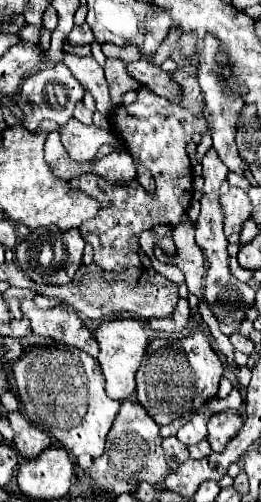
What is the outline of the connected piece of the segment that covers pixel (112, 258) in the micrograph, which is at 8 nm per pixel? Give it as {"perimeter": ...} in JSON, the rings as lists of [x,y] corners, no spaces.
{"perimeter":[[[176,71],[172,75],[182,87],[182,103],[174,105],[164,97],[154,95],[150,89],[142,87],[138,91],[138,101],[128,105],[114,107],[112,127],[120,139],[128,143],[132,155],[144,163],[156,181],[156,191],[146,193],[138,183],[130,187],[112,185],[96,175],[82,175],[70,183],[86,195],[102,203],[100,219],[91,219],[79,227],[82,239],[94,247],[94,263],[104,271],[126,271],[128,267],[140,267],[138,255],[138,237],[142,231],[152,229],[154,225],[174,227],[182,215],[188,211],[194,189],[192,189],[192,165],[186,153],[186,143],[196,131],[206,133],[206,119],[202,115],[202,93],[194,75]]]}

